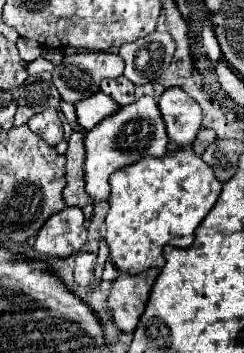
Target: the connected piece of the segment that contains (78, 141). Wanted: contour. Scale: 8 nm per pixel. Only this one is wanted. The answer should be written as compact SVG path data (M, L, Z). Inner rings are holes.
M74 131L68 139L68 151L66 151L66 187L64 187L64 203L70 207L86 209L88 203L92 205L92 199L88 197L84 189L84 137L82 133Z

